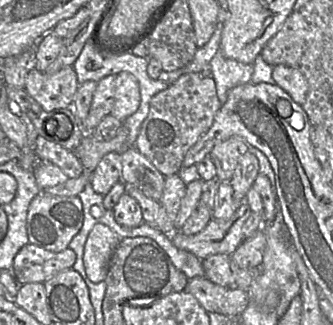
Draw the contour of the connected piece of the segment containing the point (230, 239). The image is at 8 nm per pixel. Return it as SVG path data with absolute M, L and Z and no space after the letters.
M244 202L228 220L212 219L198 234L187 236L174 232L171 238L175 246L201 260L218 254L231 256L246 240L242 227L251 213Z

